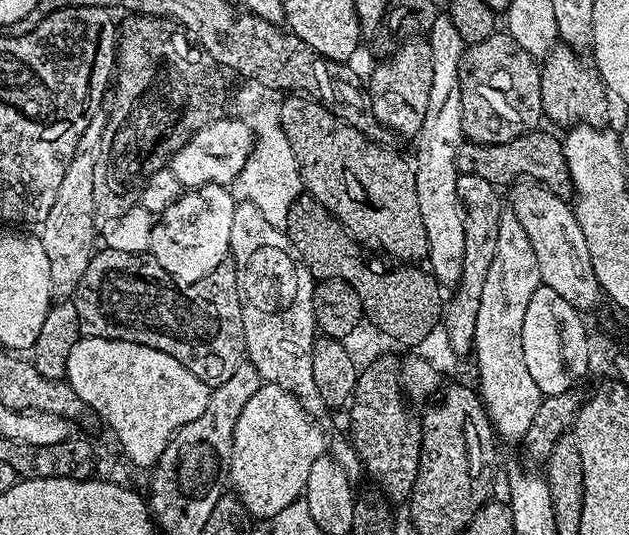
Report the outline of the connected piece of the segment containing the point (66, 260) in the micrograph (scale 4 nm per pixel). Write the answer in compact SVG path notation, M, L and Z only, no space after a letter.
M94 114L88 128L84 128L84 136L80 136L76 144L76 152L68 164L68 172L64 172L64 181L60 184L56 204L52 204L52 212L48 212L48 216L40 224L40 237L44 244L44 253L48 256L48 272L52 276L52 295L58 300L66 300L73 295L80 284L80 276L84 276L96 253L94 237L98 234L100 218L94 209L92 172L96 160L102 155L102 129L105 127L106 114Z

